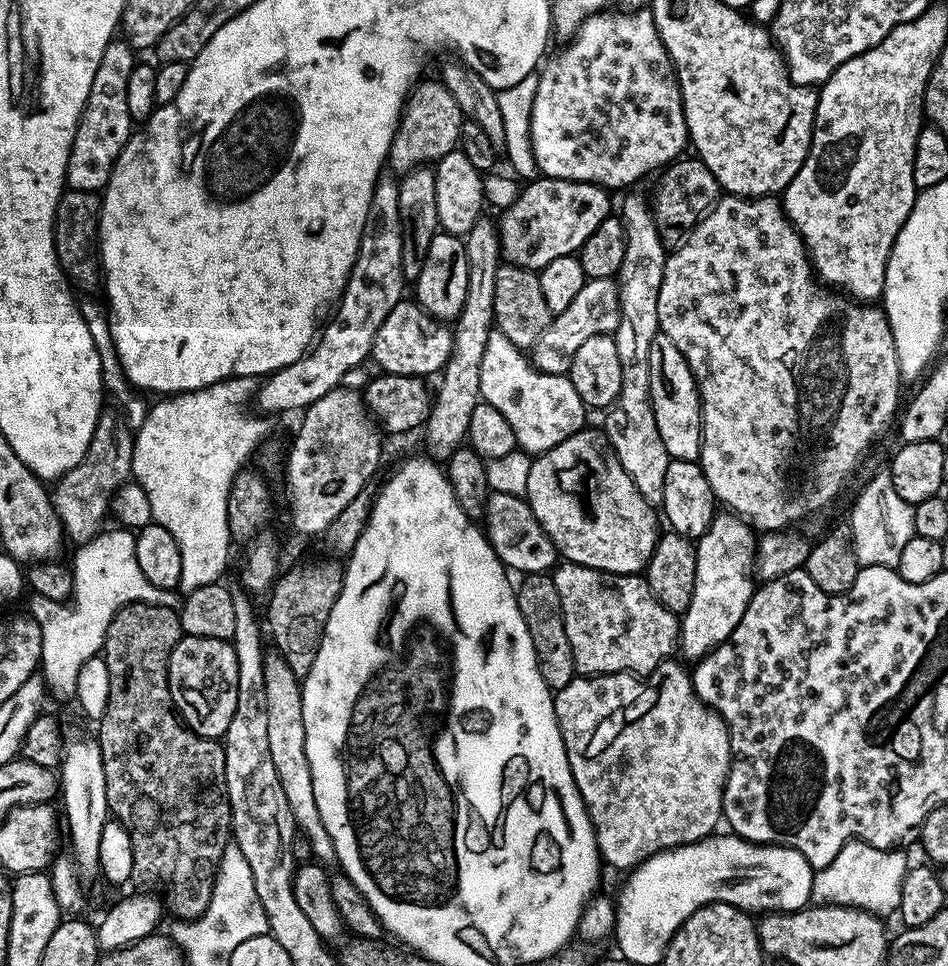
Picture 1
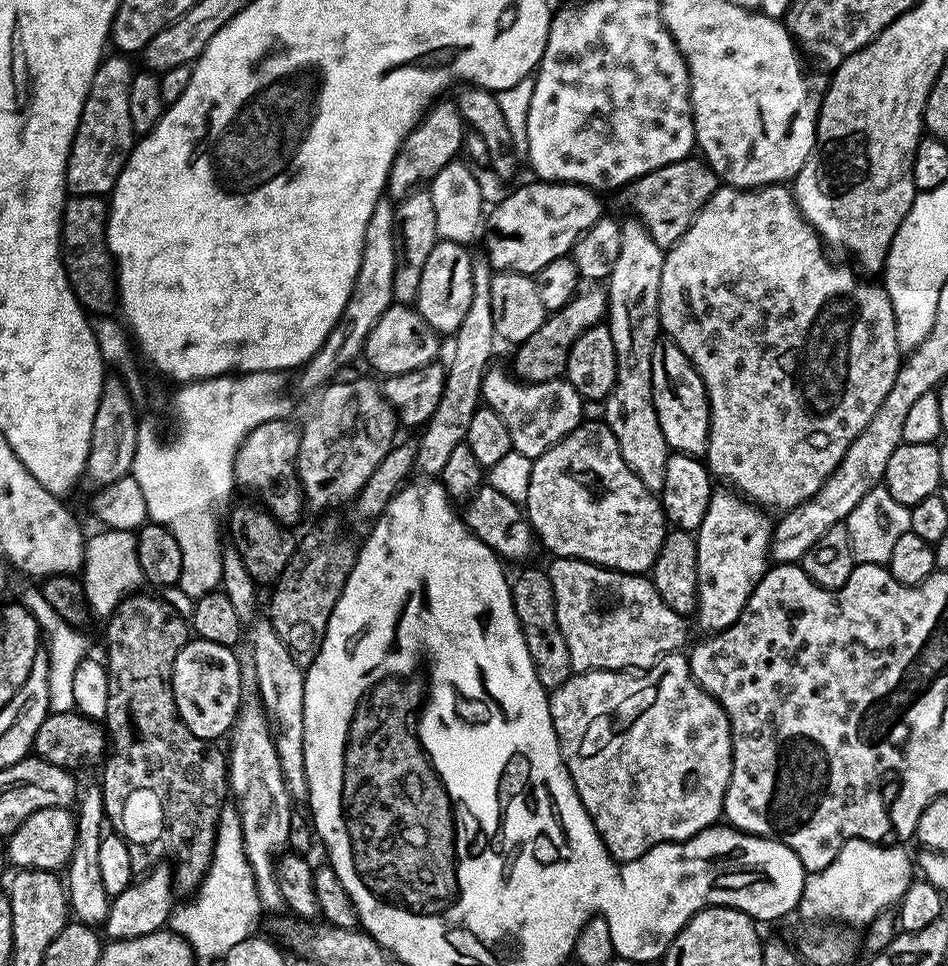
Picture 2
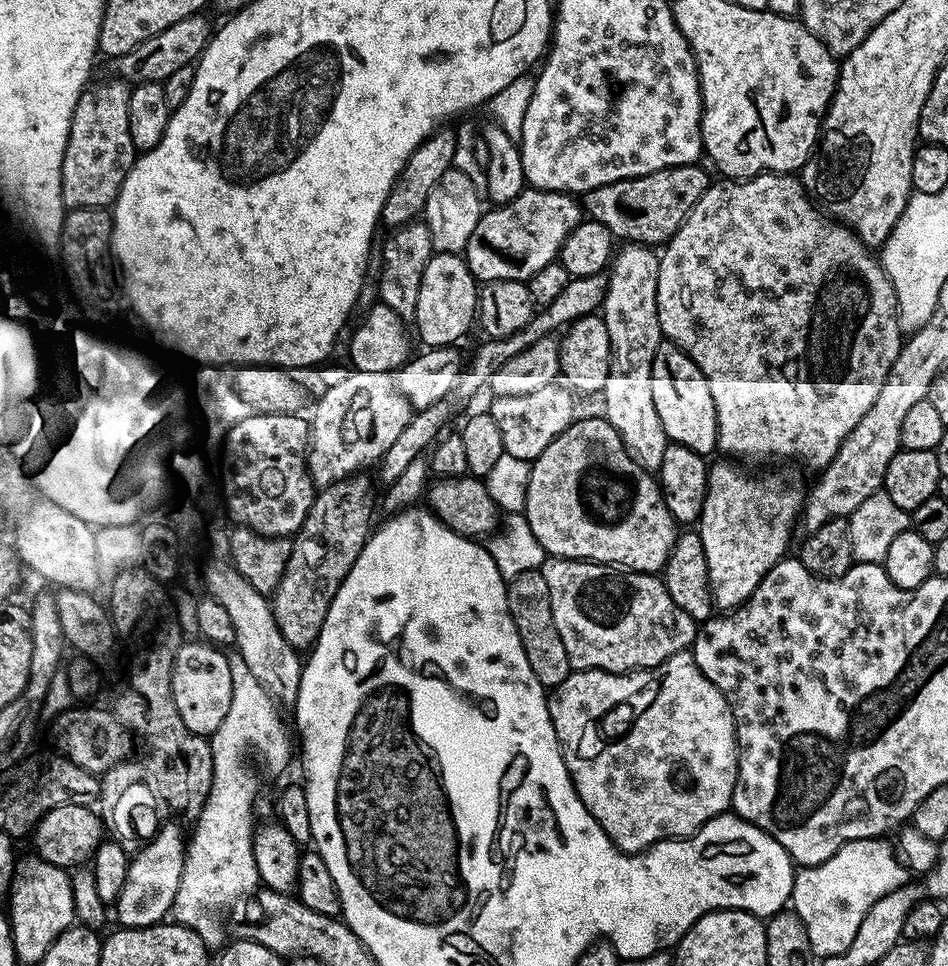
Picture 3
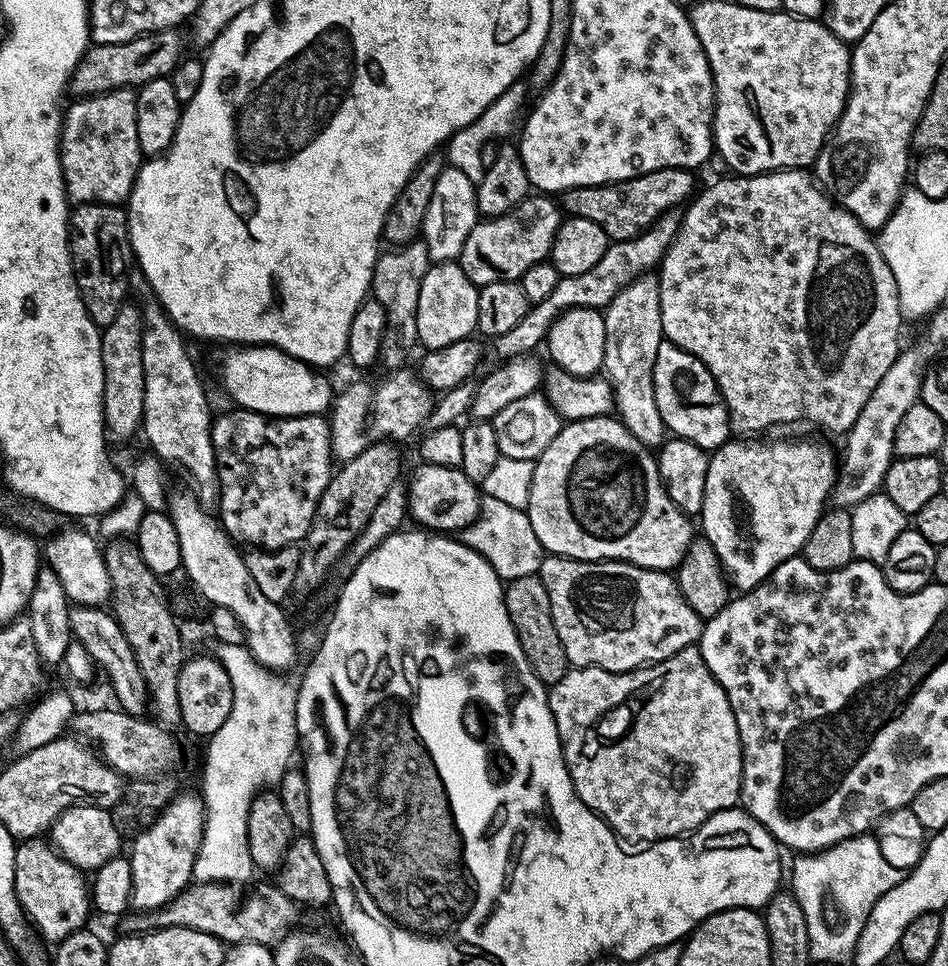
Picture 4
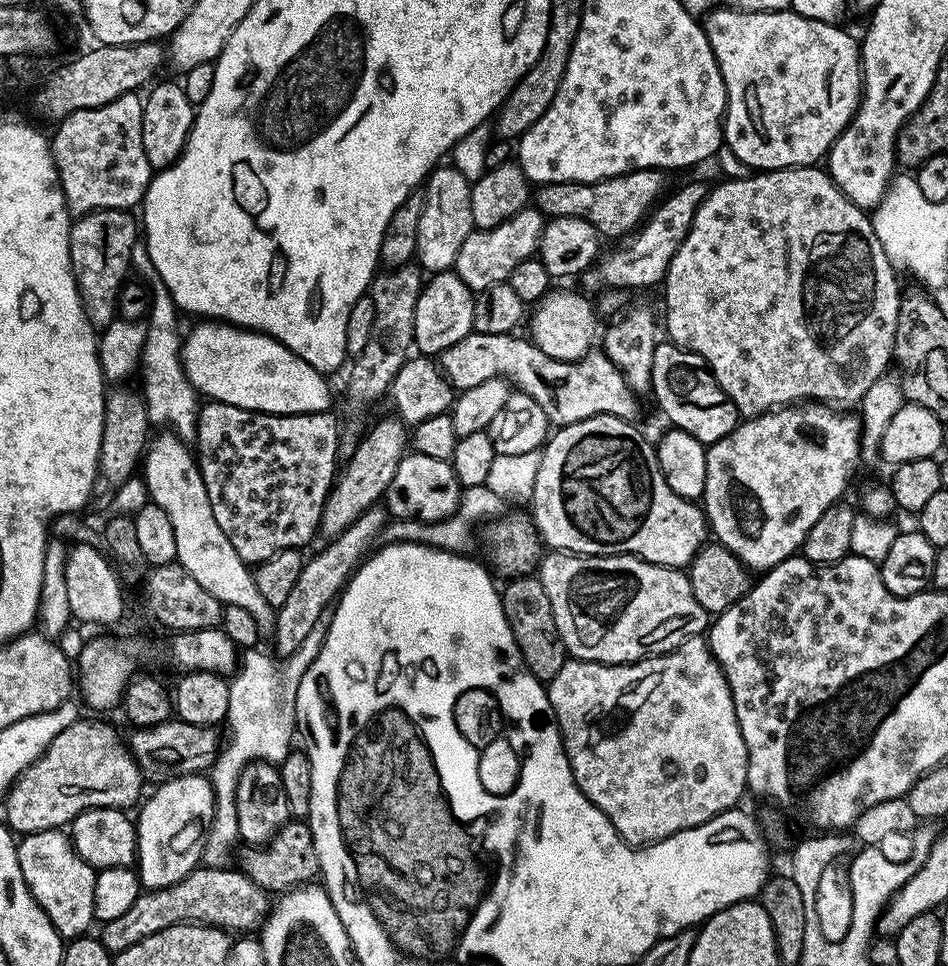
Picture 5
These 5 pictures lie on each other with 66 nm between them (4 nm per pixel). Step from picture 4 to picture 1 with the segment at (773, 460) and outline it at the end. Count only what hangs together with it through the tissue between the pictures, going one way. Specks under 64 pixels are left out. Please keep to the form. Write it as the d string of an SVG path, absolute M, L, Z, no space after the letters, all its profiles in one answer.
M738 516L729 517L725 522L715 519L695 541L696 582L692 585L688 607L682 612L688 617L688 639L682 642L685 649L692 649L698 643L712 646L728 639L752 598L754 552L751 547L748 549L748 543L753 543L754 532Z

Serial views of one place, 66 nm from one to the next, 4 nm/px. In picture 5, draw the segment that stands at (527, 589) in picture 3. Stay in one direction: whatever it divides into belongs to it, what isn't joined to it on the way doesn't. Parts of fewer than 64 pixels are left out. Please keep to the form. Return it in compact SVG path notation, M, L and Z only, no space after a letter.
M539 575L518 576L503 585L502 599L506 622L514 634L514 642L524 659L524 666L534 674L534 678L547 682L562 670L566 659L566 649L558 634L558 626L554 622L554 606L550 606L550 597L546 595L546 586L542 586Z

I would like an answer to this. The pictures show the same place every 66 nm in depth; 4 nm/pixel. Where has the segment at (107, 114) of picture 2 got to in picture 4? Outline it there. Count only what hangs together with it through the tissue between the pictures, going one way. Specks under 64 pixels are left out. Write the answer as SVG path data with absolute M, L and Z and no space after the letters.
M115 88L112 92L103 92L97 96L85 96L75 101L77 104L69 103L62 116L62 127L60 130L60 169L64 175L64 191L69 201L81 204L115 204L127 201L128 195L132 193L132 187L136 176L140 172L142 153L138 142L138 126L136 125L136 92L131 88Z

